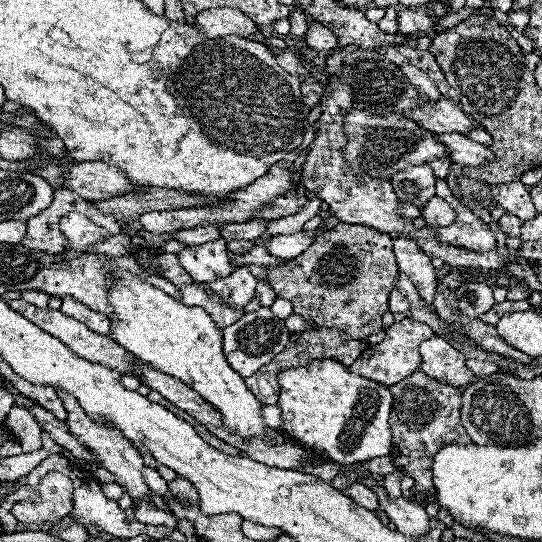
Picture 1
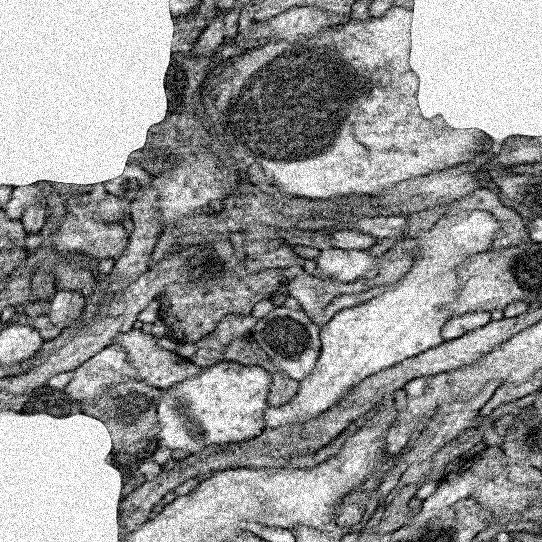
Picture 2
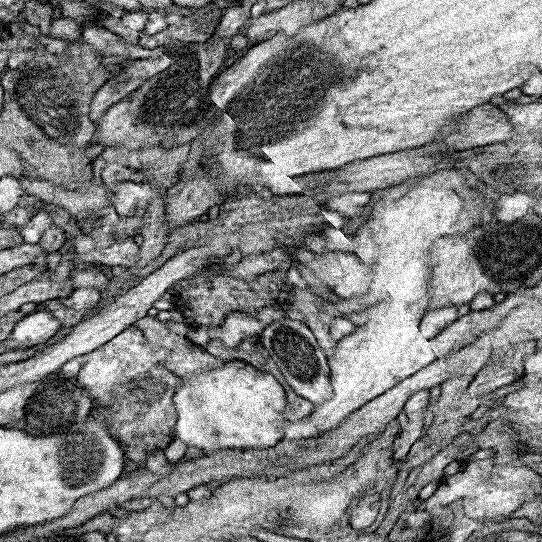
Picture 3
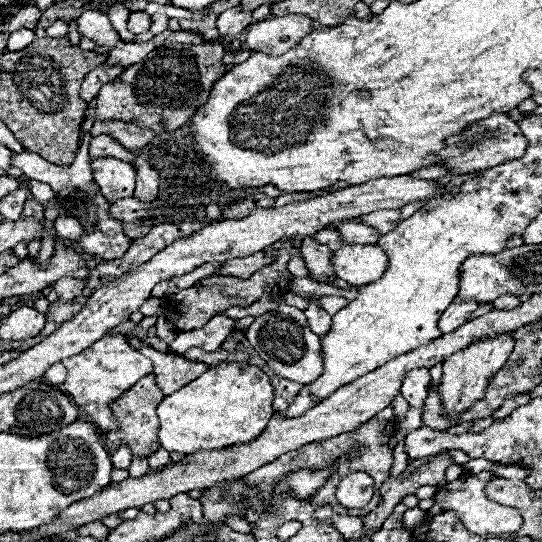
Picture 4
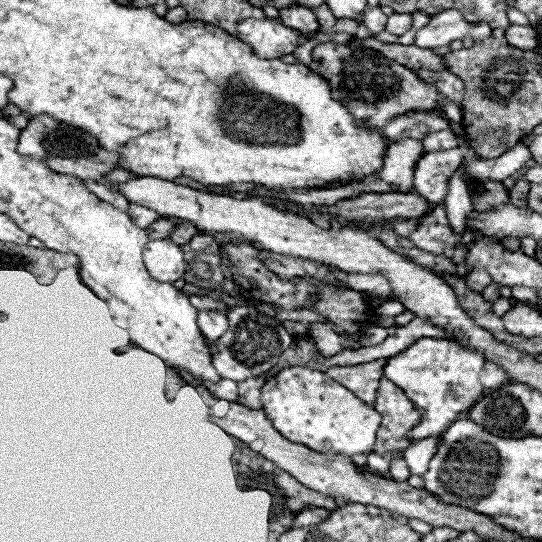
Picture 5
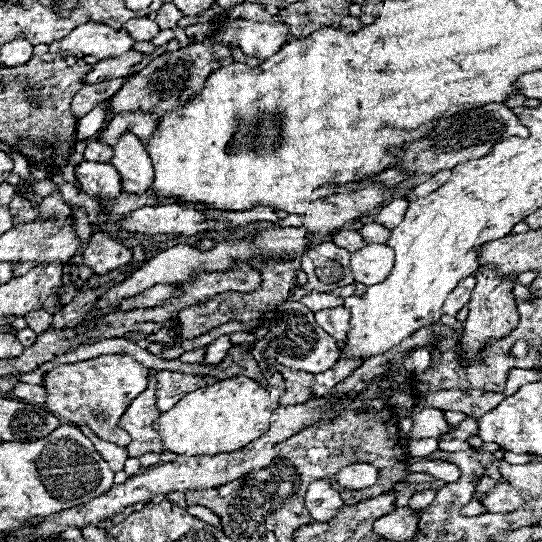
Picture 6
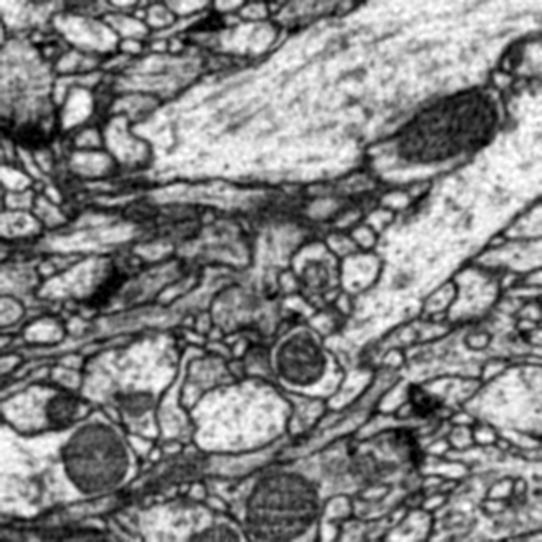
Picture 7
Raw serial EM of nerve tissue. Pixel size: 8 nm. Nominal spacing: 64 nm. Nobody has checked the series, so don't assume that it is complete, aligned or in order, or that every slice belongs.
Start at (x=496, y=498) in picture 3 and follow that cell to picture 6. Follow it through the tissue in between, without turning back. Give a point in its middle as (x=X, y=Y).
(x=506, y=499)

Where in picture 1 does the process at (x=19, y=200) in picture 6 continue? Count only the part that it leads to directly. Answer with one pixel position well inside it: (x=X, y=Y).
(x=511, y=226)

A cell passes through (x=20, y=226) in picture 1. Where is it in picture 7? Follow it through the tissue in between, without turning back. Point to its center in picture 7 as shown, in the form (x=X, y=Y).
(x=539, y=223)

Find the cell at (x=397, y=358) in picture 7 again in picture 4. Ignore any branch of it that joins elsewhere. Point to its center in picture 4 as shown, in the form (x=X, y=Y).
(x=417, y=383)

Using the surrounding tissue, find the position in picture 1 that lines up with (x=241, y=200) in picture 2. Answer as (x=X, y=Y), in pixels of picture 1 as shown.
(x=303, y=196)

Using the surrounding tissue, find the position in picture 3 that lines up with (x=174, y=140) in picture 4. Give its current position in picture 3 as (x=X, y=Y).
(x=182, y=156)

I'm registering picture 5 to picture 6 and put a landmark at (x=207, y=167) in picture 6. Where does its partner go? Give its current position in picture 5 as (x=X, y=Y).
(x=322, y=158)

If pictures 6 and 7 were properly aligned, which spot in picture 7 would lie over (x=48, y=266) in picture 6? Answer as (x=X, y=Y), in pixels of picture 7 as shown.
(x=89, y=259)

